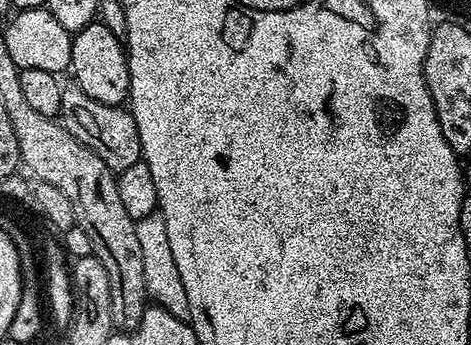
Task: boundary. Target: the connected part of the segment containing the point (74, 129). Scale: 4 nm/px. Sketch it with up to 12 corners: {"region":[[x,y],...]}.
{"region":[[69,85],[59,119],[114,173],[142,162],[124,106]]}

